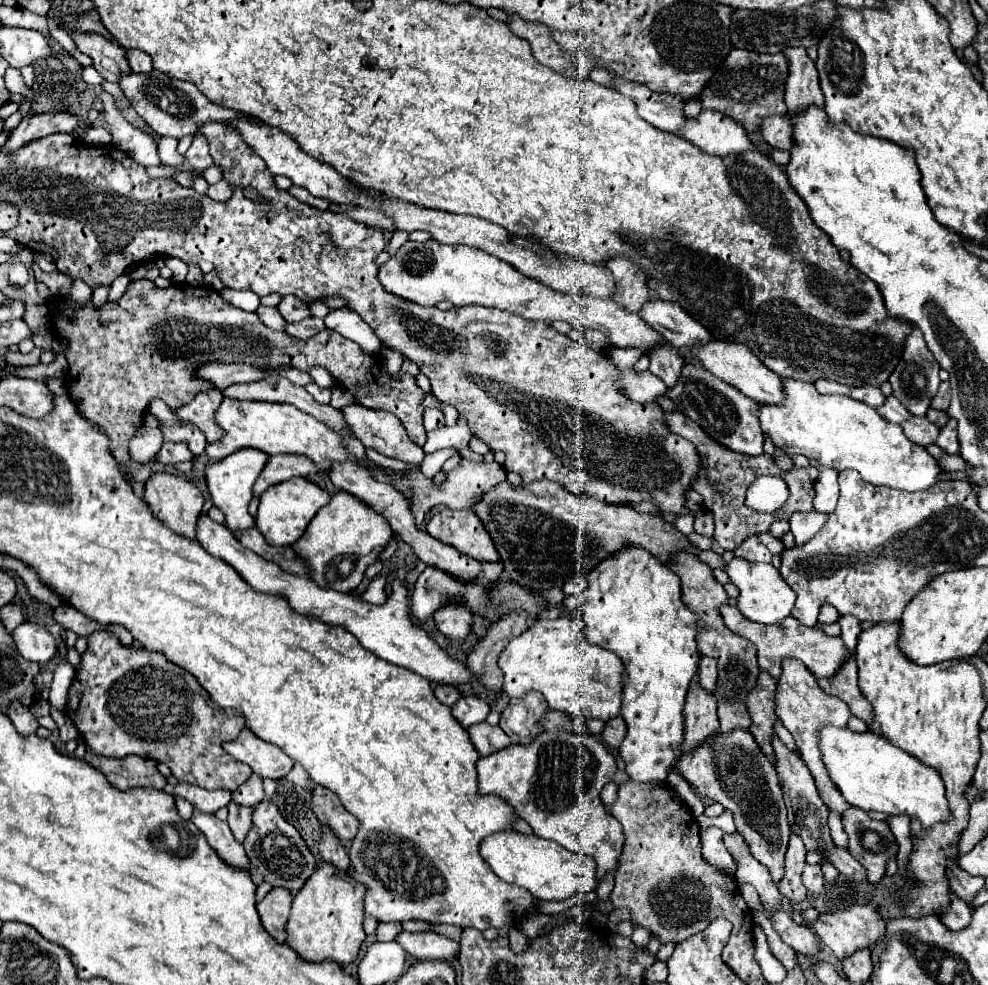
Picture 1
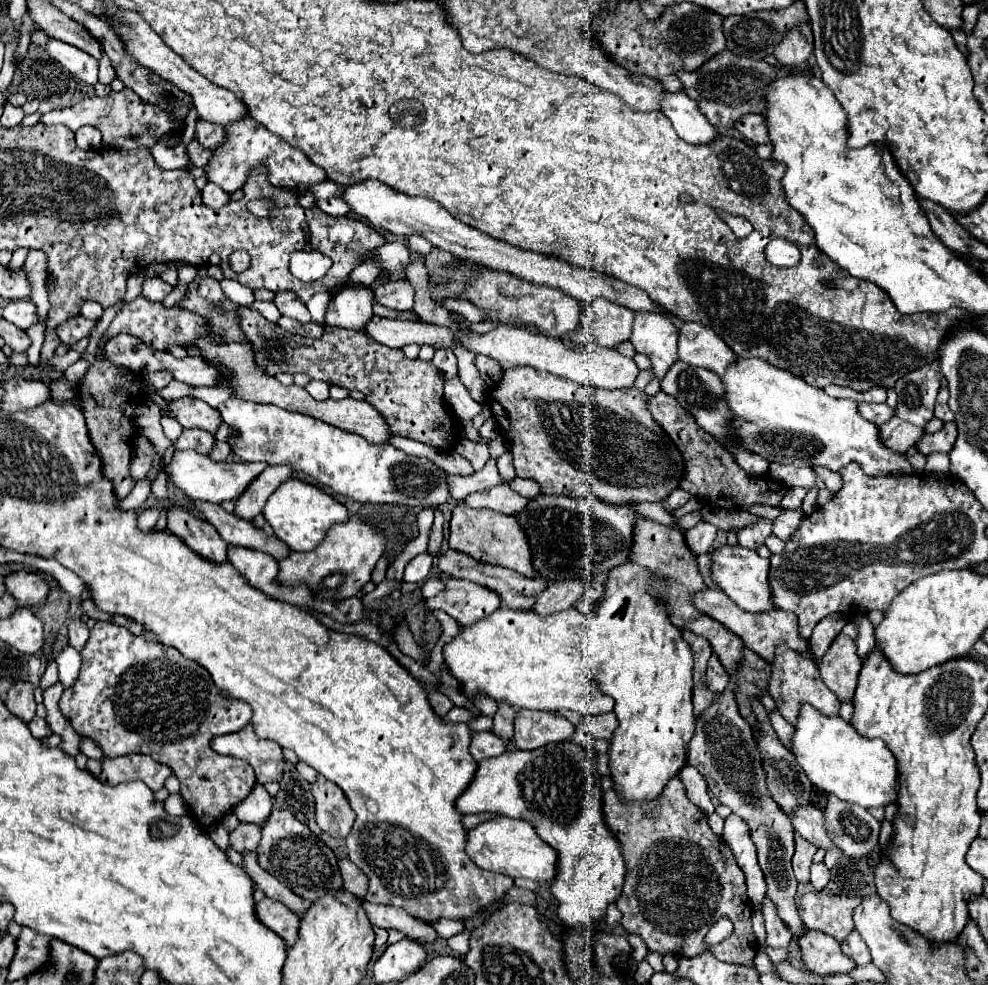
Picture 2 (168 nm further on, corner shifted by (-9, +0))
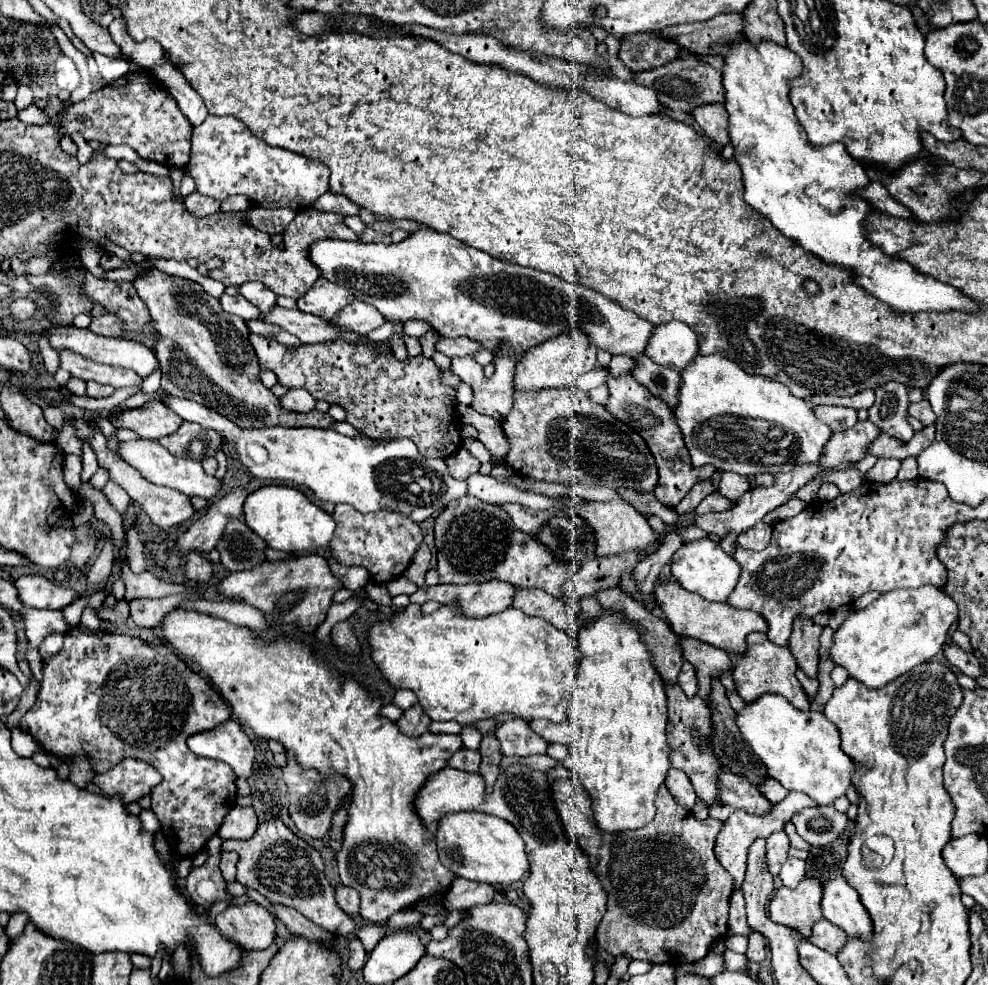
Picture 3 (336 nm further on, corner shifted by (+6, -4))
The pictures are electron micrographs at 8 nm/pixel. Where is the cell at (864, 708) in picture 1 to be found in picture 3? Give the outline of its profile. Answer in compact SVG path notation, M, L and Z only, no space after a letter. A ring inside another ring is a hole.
M802 618L802 620L794 622L794 630L790 636L790 650L792 650L798 666L810 678L818 678L820 634L822 634L822 626L814 624L808 618Z

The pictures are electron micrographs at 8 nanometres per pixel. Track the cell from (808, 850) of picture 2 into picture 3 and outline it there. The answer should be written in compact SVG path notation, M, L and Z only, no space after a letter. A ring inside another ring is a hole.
M774 832L772 836L766 838L766 858L768 860L788 860L788 850L790 850L790 838L788 834L782 832Z

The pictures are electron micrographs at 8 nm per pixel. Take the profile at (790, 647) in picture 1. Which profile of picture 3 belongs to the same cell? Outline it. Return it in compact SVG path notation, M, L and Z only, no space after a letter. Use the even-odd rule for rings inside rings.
M666 580L656 584L654 594L662 612L666 614L666 620L670 622L676 634L684 638L686 636L698 638L716 648L724 648L728 654L742 656L746 652L746 636L750 632L760 632L760 634L768 632L768 622L760 614L752 610L738 610L738 608L732 608L730 604L712 604L702 596L696 596L694 592L684 592L684 588L676 584L676 580Z

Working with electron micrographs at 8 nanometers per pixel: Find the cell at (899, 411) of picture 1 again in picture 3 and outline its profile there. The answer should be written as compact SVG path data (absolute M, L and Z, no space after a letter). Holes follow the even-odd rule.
M820 405L812 409L817 418L832 426L834 432L848 430L848 428L852 428L858 422L858 412L854 408Z

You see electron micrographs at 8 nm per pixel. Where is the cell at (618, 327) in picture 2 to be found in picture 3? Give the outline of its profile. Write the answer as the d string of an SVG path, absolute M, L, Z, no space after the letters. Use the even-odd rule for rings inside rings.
M582 330L564 332L560 336L552 336L544 340L544 344L538 344L536 348L530 348L516 364L516 376L514 376L514 388L516 390L540 390L540 388L570 388L576 384L576 378L596 366L596 354L600 348L590 344L588 334Z

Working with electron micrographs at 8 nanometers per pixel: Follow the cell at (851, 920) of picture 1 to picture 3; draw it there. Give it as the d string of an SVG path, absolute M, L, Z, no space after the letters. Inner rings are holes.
M806 878L798 888L778 888L770 900L770 920L798 930L804 938L812 936L812 924L822 920L820 912L822 882Z

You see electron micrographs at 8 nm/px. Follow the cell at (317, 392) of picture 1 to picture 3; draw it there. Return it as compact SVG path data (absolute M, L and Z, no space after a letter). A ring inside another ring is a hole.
M294 388L294 390L288 390L282 398L280 398L282 406L286 410L292 410L292 412L308 412L314 408L316 400L312 398L310 392L304 392L304 388Z

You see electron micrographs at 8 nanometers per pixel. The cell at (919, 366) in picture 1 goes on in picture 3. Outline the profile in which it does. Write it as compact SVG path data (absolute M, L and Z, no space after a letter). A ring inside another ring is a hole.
M886 382L884 386L876 388L876 402L868 414L884 434L908 442L914 434L908 422L908 406L908 386L900 382Z

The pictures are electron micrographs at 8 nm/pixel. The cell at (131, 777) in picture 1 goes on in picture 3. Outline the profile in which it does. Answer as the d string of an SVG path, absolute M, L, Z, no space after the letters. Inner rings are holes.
M126 758L108 772L96 774L94 784L100 786L100 790L108 796L116 796L118 792L122 794L122 800L126 804L150 794L150 790L160 784L162 776L150 766L144 764L142 760L132 760Z

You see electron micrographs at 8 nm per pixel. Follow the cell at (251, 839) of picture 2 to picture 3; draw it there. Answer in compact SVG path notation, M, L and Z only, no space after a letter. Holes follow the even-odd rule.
M222 852L220 870L222 870L224 880L232 882L236 878L236 862L238 862L238 854L236 852Z

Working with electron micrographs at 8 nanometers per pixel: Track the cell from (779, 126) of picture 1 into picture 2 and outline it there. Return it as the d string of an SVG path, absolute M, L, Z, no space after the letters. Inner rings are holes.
M761 114L741 116L735 122L735 130L739 130L753 144L769 144L769 136L767 136L767 130L765 130L765 124L763 124L763 116Z

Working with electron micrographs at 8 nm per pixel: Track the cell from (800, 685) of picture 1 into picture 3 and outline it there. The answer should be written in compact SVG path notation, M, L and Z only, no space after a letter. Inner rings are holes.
M754 632L754 634L748 634L748 650L742 656L740 664L734 666L732 678L736 682L738 694L748 704L752 704L752 700L758 700L764 694L782 694L784 698L788 698L792 702L792 706L808 712L810 700L808 700L802 684L796 680L794 672L796 672L796 662L792 660L792 652L788 652L788 648L780 648L780 646L772 644L768 640L768 636Z

